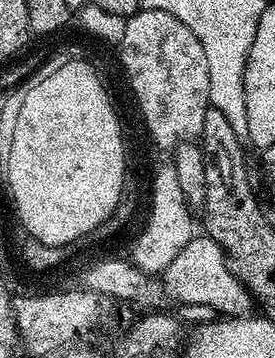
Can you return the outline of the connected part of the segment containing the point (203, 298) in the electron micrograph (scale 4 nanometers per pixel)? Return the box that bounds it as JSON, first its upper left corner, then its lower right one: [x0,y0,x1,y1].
[161,235,253,317]

